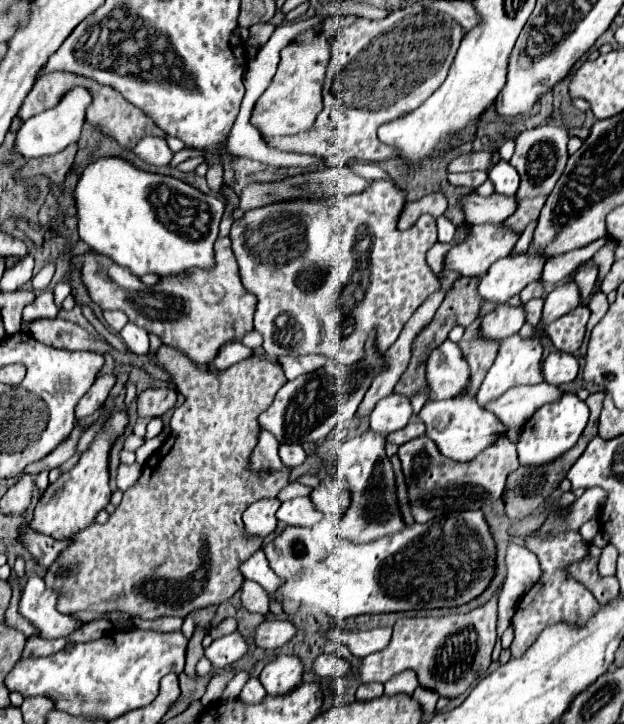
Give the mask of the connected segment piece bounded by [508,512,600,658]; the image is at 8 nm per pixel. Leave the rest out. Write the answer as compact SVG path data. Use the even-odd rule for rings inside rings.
M548 512L532 514L520 522L514 522L508 530L510 536L522 538L524 546L538 556L540 570L542 570L542 576L532 586L532 590L522 598L522 602L512 618L512 628L514 628L516 636L514 636L510 650L512 650L514 658L522 656L534 644L534 640L540 636L540 632L546 626L556 624L556 622L576 622L576 620L584 622L592 616L592 612L596 612L600 608L596 598L592 598L592 592L588 592L584 586L580 586L580 582L576 582L568 574L570 564L580 562L580 560L584 560L584 556L588 556L588 542L584 542L582 536L578 536L578 532L572 532L572 530L558 532L556 536L550 536L550 538L536 536L536 532L542 528L546 518L548 518Z

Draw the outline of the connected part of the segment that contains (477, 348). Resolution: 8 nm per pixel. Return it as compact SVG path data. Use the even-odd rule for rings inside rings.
M476 318L464 330L464 336L458 342L458 346L460 346L462 356L466 358L466 362L470 364L470 370L472 370L470 386L468 386L468 390L466 390L464 396L476 396L476 390L480 388L486 372L494 364L494 358L496 358L500 342L496 342L496 340L484 340L484 336L480 336L480 318Z

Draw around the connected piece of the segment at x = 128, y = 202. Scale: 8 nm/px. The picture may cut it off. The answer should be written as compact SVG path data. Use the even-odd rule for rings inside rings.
M100 158L82 172L74 196L78 208L80 240L86 242L94 252L108 256L114 264L128 268L134 276L184 276L190 268L210 270L216 266L214 242L218 238L218 226L226 204L212 194L202 194L176 178L142 172L122 158Z

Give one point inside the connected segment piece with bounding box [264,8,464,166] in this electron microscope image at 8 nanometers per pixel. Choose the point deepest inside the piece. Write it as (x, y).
(386, 68)

